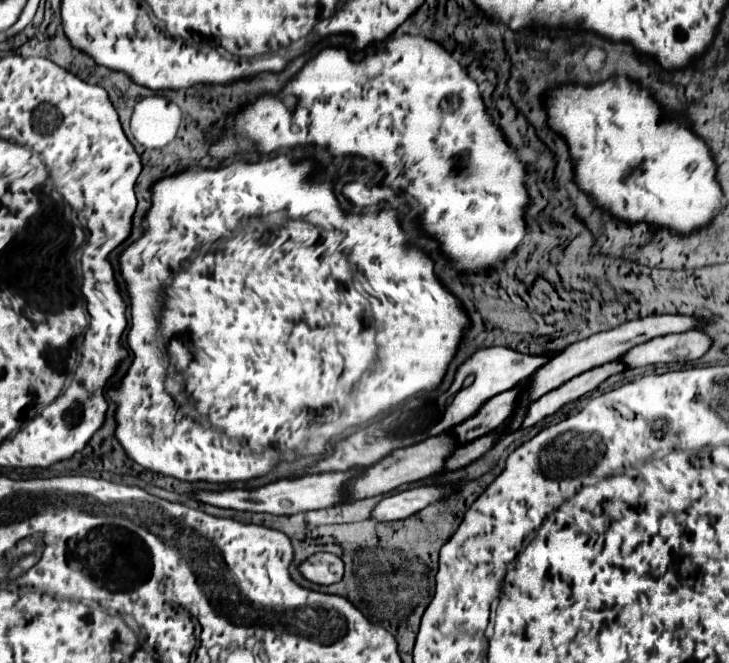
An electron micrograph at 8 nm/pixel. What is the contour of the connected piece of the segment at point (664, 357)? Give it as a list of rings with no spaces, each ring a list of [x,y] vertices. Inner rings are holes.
[[[690,330],[672,336],[652,338],[632,350],[628,350],[622,360],[628,368],[640,368],[646,364],[660,362],[688,362],[702,358],[712,346],[712,338],[702,330]]]

